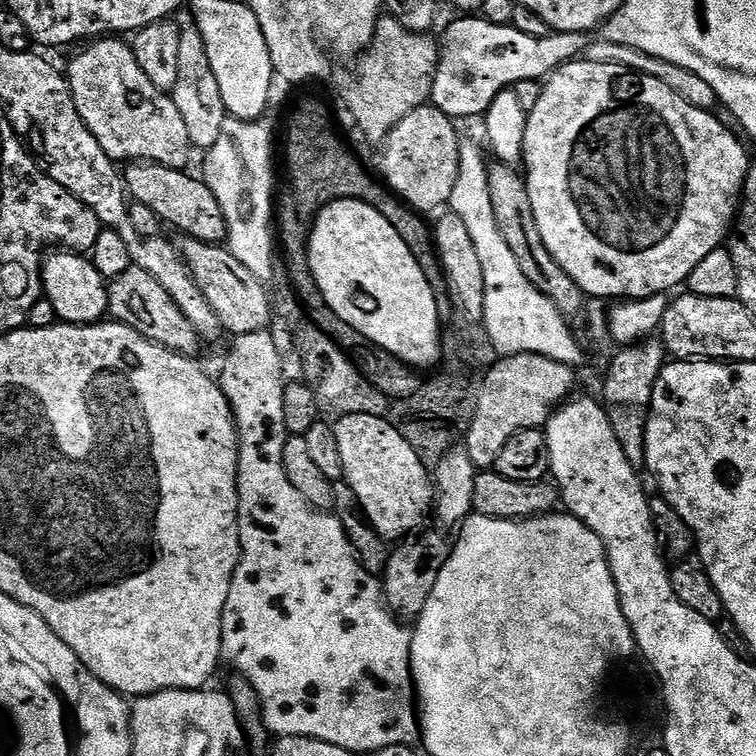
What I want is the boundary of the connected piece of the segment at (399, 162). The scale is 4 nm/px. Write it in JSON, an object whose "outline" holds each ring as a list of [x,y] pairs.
{"outline":[[[425,106],[415,108],[387,138],[383,145],[384,157],[380,160],[380,172],[383,183],[391,188],[401,200],[410,208],[416,209],[421,214],[429,214],[435,208],[443,209],[451,201],[454,194],[454,186],[458,182],[458,170],[460,169],[460,146],[462,137],[456,133],[457,125],[442,110]]]}

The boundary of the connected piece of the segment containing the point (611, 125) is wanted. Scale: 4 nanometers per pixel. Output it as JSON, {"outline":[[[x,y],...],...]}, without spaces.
{"outline":[[[577,58],[563,64],[543,81],[542,98],[538,98],[538,106],[534,106],[534,110],[528,113],[522,168],[530,190],[534,222],[538,222],[538,234],[542,234],[542,242],[546,242],[546,250],[550,250],[554,262],[558,262],[558,266],[562,266],[562,270],[574,278],[585,297],[601,296],[604,300],[616,302],[645,300],[647,296],[671,293],[671,288],[679,284],[681,287],[687,281],[690,270],[694,270],[694,266],[698,266],[706,254],[721,247],[729,239],[738,215],[740,197],[744,194],[744,179],[750,161],[744,149],[745,141],[739,135],[736,137],[716,115],[715,111],[707,112],[698,106],[690,106],[686,98],[678,98],[678,94],[674,94],[666,82],[658,82],[658,78],[631,72],[626,66],[590,62],[587,58]]]}

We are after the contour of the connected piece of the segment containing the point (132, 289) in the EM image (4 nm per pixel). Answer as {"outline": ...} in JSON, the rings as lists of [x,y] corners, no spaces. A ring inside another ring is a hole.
{"outline":[[[131,267],[126,274],[108,284],[108,316],[117,324],[129,324],[138,334],[172,352],[180,352],[183,356],[195,357],[196,351],[202,347],[200,335],[190,326],[190,318],[178,310],[178,302],[166,294],[166,289],[158,283],[154,274],[146,274],[146,270]]]}

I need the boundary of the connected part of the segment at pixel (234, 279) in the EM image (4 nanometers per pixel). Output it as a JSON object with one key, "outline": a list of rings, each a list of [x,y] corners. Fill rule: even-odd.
{"outline":[[[191,238],[181,240],[178,244],[180,257],[188,263],[188,269],[206,302],[214,306],[221,329],[225,333],[232,332],[233,337],[265,331],[268,323],[274,320],[274,304],[266,284],[256,278],[227,247]]]}

